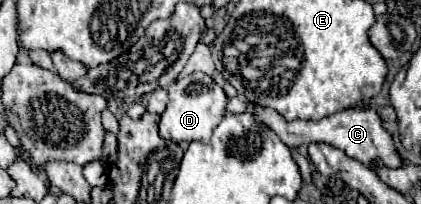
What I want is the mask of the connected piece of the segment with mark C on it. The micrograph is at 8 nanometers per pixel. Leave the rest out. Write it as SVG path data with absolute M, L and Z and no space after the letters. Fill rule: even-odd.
M252 105L252 111L256 111L256 115L260 115L260 119L264 119L264 123L268 123L268 127L272 127L272 131L288 147L304 147L310 143L328 143L332 147L342 149L346 155L352 155L352 159L360 159L360 163L364 163L368 167L372 167L372 163L368 163L368 159L376 159L376 155L380 155L380 159L384 159L384 163L396 163L398 151L394 147L394 141L392 141L390 133L382 127L382 121L374 109L342 109L320 121L292 121L292 123L284 121L284 117L276 115L276 111L268 111L264 107Z

